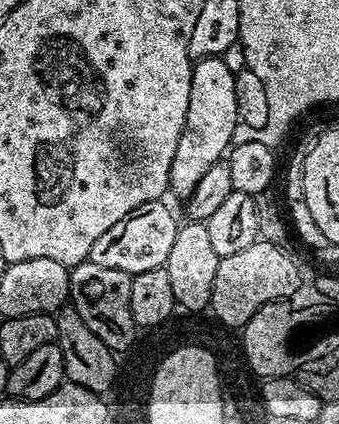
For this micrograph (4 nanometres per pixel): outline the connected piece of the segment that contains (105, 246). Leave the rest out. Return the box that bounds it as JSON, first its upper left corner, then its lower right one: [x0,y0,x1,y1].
[89,200,180,276]

